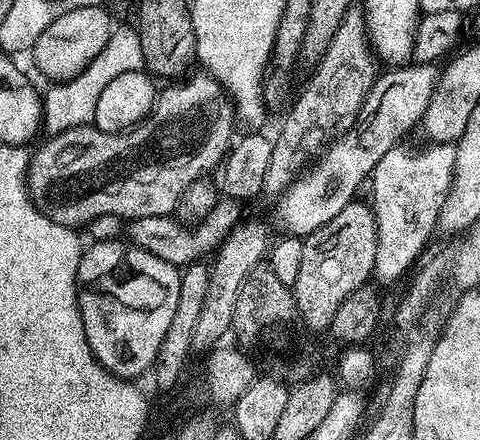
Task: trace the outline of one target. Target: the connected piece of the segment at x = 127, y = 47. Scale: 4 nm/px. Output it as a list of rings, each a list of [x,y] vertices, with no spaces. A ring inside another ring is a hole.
[[[120,36],[113,37],[110,45],[78,77],[71,78],[69,82],[49,85],[49,90],[43,91],[43,129],[45,131],[48,129],[49,132],[61,132],[75,126],[94,123],[94,108],[98,104],[98,96],[102,96],[102,88],[106,88],[106,84],[110,84],[110,80],[122,76],[122,72],[134,72],[141,69],[141,66],[139,37],[132,36],[132,38],[124,39],[120,39]]]

